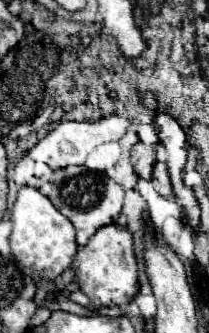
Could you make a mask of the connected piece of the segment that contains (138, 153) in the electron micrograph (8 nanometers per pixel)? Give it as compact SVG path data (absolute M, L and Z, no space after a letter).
M138 141L132 147L132 165L136 175L142 179L150 179L154 163L156 163L156 145L146 145Z

